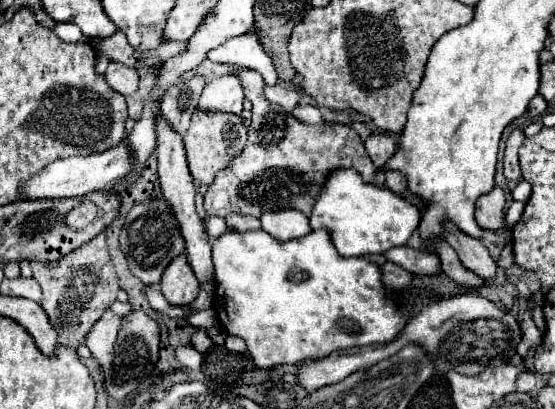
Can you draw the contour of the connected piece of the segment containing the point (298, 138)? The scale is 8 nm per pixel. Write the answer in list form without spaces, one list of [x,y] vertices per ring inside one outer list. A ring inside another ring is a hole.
[[[233,68],[233,72],[243,86],[245,98],[251,100],[253,104],[253,118],[251,118],[251,126],[249,126],[249,140],[247,146],[243,148],[243,154],[239,158],[233,158],[227,166],[227,170],[223,170],[223,174],[217,174],[215,182],[209,186],[207,194],[205,194],[205,212],[209,216],[221,216],[227,218],[229,214],[245,214],[245,216],[255,216],[261,218],[261,214],[265,212],[277,212],[277,210],[285,210],[285,208],[293,208],[293,210],[301,210],[305,216],[311,216],[311,210],[319,198],[319,194],[323,192],[323,186],[329,178],[331,172],[341,170],[341,168],[351,168],[355,172],[361,174],[363,182],[371,182],[373,174],[375,174],[375,166],[373,162],[367,158],[367,152],[363,150],[363,142],[359,140],[357,132],[345,124],[305,124],[299,122],[293,114],[285,112],[281,106],[277,104],[269,104],[263,96],[263,78],[247,68]]]

